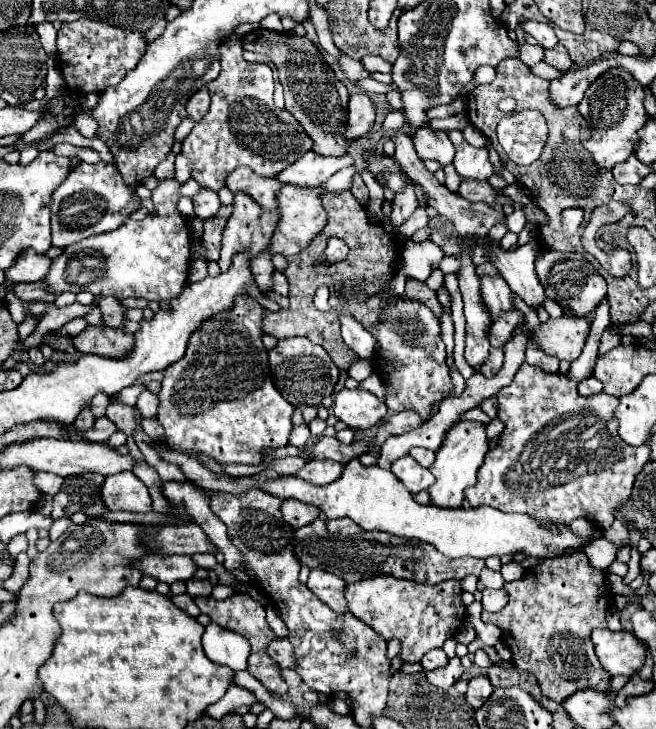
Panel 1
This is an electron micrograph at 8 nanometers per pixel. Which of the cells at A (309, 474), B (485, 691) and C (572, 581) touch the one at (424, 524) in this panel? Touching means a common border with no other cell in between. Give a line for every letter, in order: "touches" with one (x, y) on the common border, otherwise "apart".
A: touches (318, 484)
B: apart
C: touches (551, 557)

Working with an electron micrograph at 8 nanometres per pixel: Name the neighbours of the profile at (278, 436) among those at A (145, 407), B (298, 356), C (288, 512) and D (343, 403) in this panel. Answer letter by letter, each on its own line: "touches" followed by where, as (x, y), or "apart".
A: touches (158, 405)
B: touches (275, 385)
C: apart
D: apart

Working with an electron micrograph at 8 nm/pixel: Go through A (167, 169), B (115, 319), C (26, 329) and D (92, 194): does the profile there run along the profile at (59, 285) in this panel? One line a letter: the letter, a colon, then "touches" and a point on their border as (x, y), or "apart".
A: touches (166, 178)
B: touches (109, 295)
C: apart
D: touches (98, 234)

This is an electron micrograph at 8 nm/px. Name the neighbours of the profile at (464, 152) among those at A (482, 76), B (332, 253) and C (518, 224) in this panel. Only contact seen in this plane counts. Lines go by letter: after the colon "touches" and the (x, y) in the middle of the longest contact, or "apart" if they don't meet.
A: apart
B: apart
C: apart

